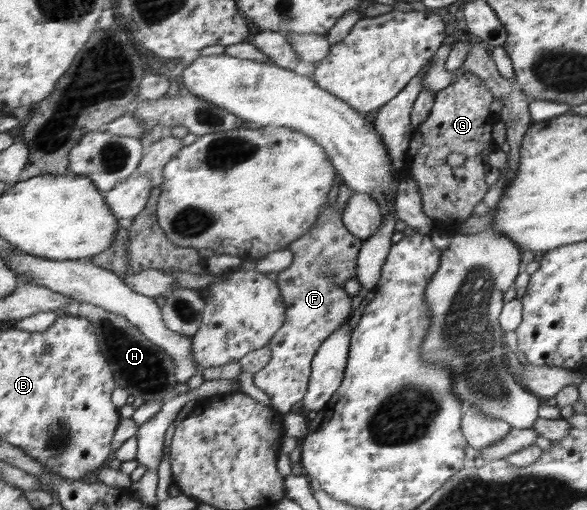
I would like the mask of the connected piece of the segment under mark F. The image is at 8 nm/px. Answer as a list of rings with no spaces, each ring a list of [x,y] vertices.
[[[345,184],[339,189],[338,199],[317,218],[313,230],[288,246],[293,254],[292,264],[279,272],[275,280],[281,285],[285,297],[286,322],[267,345],[271,359],[254,374],[254,386],[266,392],[272,406],[283,413],[289,413],[296,402],[305,398],[312,377],[312,356],[344,325],[346,316],[351,316],[351,296],[344,292],[342,282],[357,272],[354,268],[358,268],[356,256],[360,256],[362,240],[349,232],[343,220],[345,206],[355,192]]]

